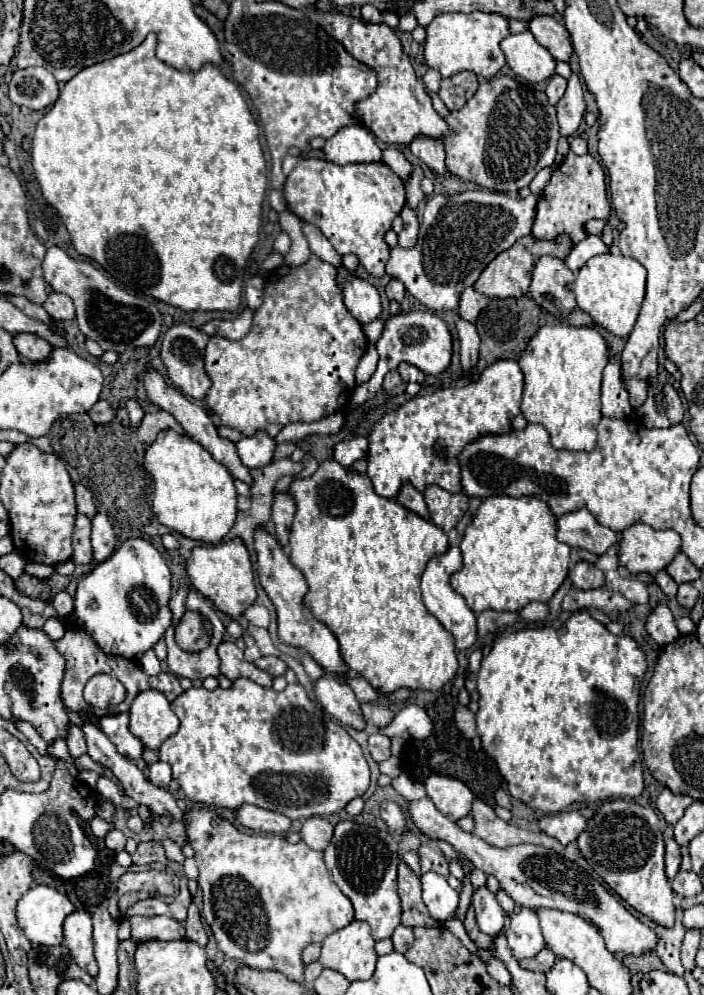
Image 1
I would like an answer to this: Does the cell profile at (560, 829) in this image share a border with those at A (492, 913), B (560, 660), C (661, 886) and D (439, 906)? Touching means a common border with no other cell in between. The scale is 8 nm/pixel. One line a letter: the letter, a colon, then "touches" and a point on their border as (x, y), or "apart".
A: apart
B: touches (554, 812)
C: touches (584, 830)
D: apart

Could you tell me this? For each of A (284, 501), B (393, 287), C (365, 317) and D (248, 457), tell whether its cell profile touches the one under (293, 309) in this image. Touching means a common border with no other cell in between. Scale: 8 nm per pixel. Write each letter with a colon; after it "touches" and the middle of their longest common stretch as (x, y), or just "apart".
A: apart
B: apart
C: touches (343, 301)
D: touches (260, 429)

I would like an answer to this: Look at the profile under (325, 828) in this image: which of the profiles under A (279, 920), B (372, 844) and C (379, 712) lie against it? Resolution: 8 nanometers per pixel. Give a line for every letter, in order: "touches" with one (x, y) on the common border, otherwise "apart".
A: touches (311, 847)
B: touches (330, 840)
C: apart

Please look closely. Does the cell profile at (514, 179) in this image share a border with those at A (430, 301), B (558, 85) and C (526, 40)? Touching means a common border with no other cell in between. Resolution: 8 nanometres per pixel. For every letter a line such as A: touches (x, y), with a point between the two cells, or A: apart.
A: touches (495, 190)
B: touches (547, 99)
C: touches (529, 83)

